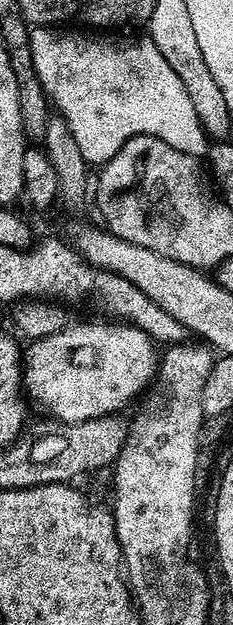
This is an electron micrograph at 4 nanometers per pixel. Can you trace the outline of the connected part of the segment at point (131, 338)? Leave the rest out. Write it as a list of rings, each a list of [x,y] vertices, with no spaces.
[[[114,323],[115,325],[75,325],[68,324],[67,328],[57,331],[48,337],[41,337],[30,342],[31,350],[25,353],[25,389],[30,400],[48,409],[50,416],[56,421],[88,421],[98,417],[109,417],[118,414],[147,384],[154,382],[157,377],[157,345],[152,337],[144,329],[137,329],[130,323]]]

